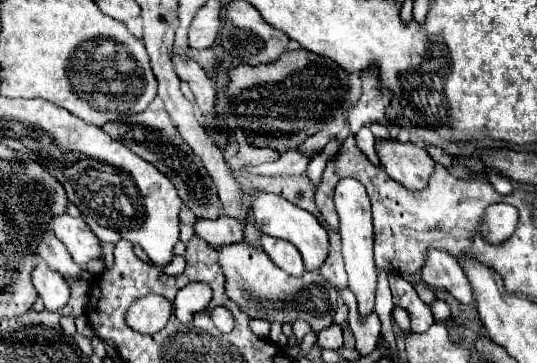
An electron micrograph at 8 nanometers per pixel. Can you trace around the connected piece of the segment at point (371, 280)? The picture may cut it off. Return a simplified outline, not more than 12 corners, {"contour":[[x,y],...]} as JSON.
{"contour":[[354,178],[334,190],[348,288],[374,312],[378,268],[370,198]]}

